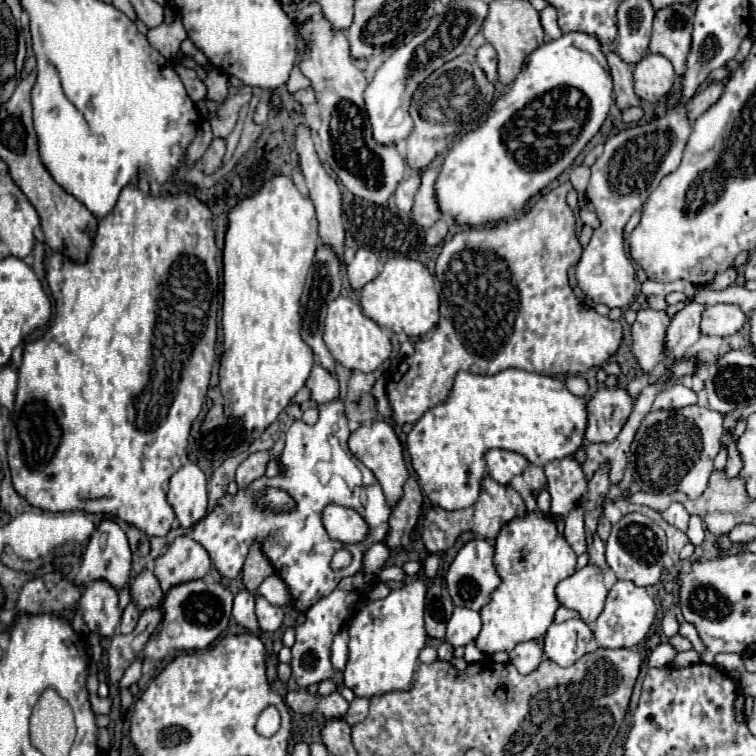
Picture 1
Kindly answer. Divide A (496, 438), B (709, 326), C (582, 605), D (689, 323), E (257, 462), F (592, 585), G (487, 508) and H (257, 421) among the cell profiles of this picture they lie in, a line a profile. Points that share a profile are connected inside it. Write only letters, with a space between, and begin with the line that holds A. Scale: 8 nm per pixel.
A
B
C F
D
E
G
H

